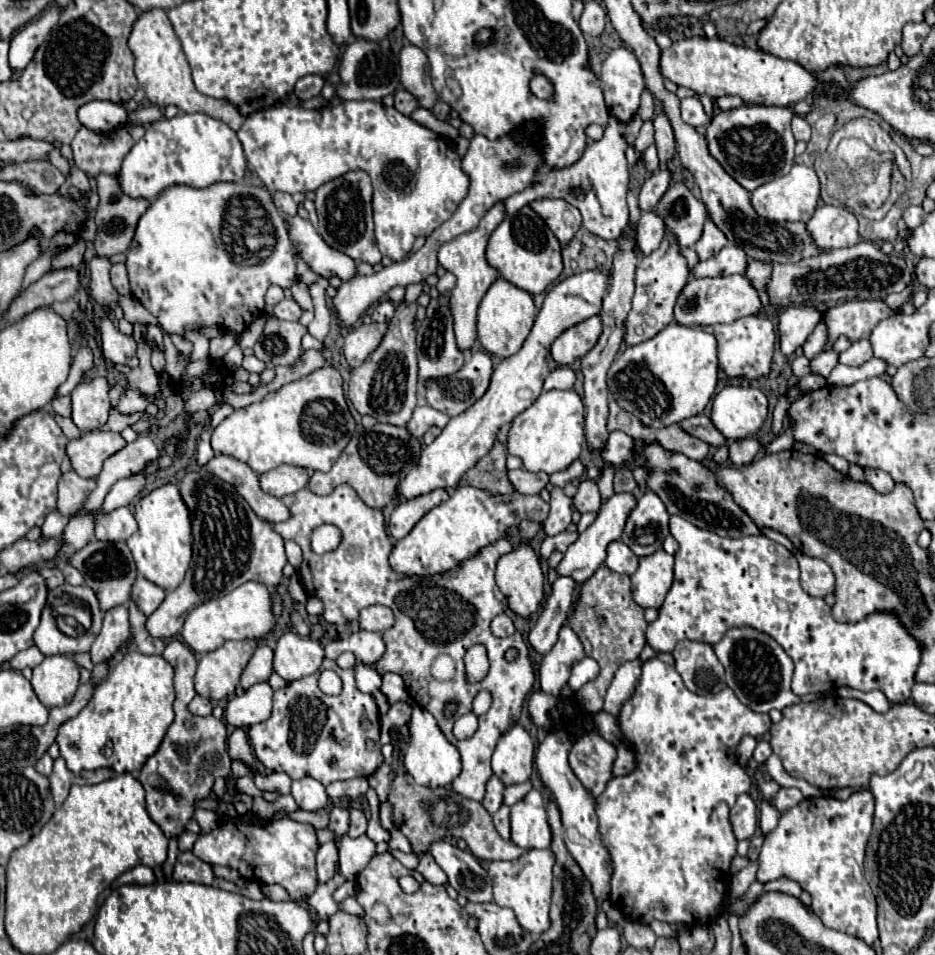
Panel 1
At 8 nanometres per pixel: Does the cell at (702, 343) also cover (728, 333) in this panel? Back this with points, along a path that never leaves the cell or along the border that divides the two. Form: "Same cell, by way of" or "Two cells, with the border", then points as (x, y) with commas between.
Two cells, with the border (703, 327), (703, 329), (708, 334), (713, 334), (716, 337), (717, 357), (719, 360), (720, 370)

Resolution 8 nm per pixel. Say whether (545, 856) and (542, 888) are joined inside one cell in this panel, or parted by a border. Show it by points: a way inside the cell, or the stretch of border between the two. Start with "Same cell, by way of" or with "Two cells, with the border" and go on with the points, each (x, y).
Same cell, by way of (545, 872)

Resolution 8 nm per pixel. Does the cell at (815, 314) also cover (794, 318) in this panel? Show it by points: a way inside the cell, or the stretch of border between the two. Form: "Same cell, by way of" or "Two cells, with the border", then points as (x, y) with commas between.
Same cell, by way of (803, 316)

